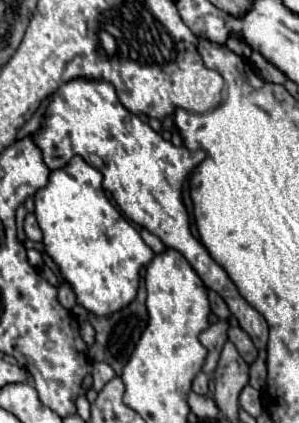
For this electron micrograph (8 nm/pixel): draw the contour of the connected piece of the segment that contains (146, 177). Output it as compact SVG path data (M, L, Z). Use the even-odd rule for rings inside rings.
M82 78L70 80L54 92L54 100L44 114L44 126L34 132L34 140L42 150L44 162L50 170L66 166L68 160L76 154L82 156L86 162L90 160L90 164L94 164L96 158L102 160L100 166L94 164L104 176L102 186L114 196L126 218L156 234L166 248L178 250L190 262L194 272L202 278L206 288L214 290L224 298L232 316L238 320L240 328L252 338L254 346L258 350L266 348L266 320L240 296L228 274L210 258L202 242L196 240L190 232L188 212L182 202L182 184L186 176L194 170L194 166L198 166L206 158L202 150L190 152L184 146L174 146L166 142L136 114L128 112L120 104L112 84L104 80Z

